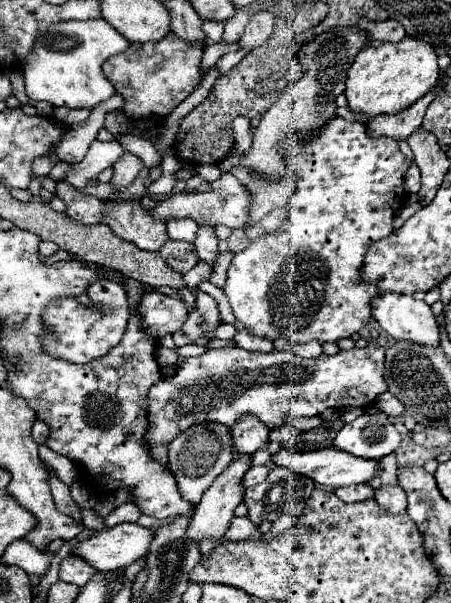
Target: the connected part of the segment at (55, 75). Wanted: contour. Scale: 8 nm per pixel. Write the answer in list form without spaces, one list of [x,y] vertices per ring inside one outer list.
[[[104,19],[66,21],[52,25],[48,33],[38,39],[34,55],[30,55],[30,59],[24,63],[26,95],[30,101],[48,101],[54,107],[92,109],[116,93],[114,83],[102,71],[102,63],[128,47],[130,41]]]

